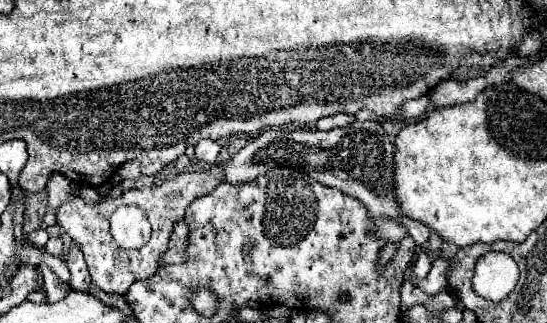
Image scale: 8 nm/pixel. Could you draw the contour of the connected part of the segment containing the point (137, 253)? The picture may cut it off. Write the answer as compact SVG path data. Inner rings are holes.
M214 165L204 171L180 173L158 187L144 187L144 189L130 189L122 193L118 199L104 199L98 207L90 207L82 197L70 197L56 209L58 225L80 245L92 281L104 289L106 293L120 293L124 295L134 281L148 279L160 267L160 259L166 253L168 239L176 221L180 221L186 213L186 207L200 195L214 191L222 183L222 175L218 175L218 167ZM122 207L122 239L124 237L142 237L140 247L120 245L116 243L110 231L110 217L114 209Z

